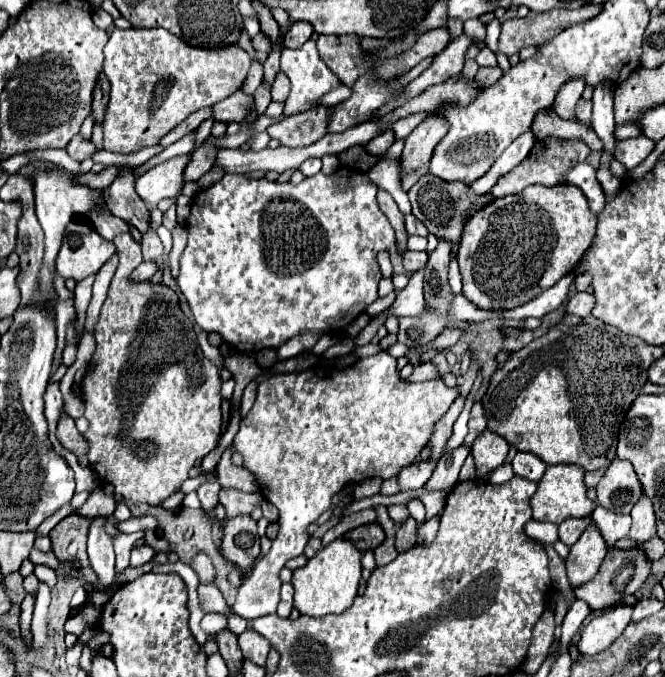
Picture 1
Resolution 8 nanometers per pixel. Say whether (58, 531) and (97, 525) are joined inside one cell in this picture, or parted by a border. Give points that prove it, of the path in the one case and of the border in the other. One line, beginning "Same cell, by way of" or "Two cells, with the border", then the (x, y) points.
Two cells, with the border (91, 519), (88, 534), (87, 551), (88, 558), (90, 560), (90, 566), (92, 567), (92, 570), (94, 570), (96, 576), (98, 577), (97, 587)

